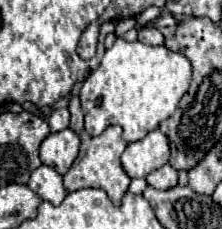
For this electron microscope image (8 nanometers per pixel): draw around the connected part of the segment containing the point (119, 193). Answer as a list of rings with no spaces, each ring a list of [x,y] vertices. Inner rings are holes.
[[[110,125],[98,137],[84,137],[76,161],[72,163],[72,167],[64,175],[66,191],[78,191],[78,189],[84,189],[84,187],[98,187],[98,189],[104,189],[108,193],[112,203],[120,205],[120,201],[122,201],[122,197],[124,197],[124,193],[128,191],[128,185],[130,185],[130,177],[126,175],[126,171],[122,169],[122,163],[120,163],[120,155],[126,149],[126,145],[128,143],[122,137],[120,125]]]

